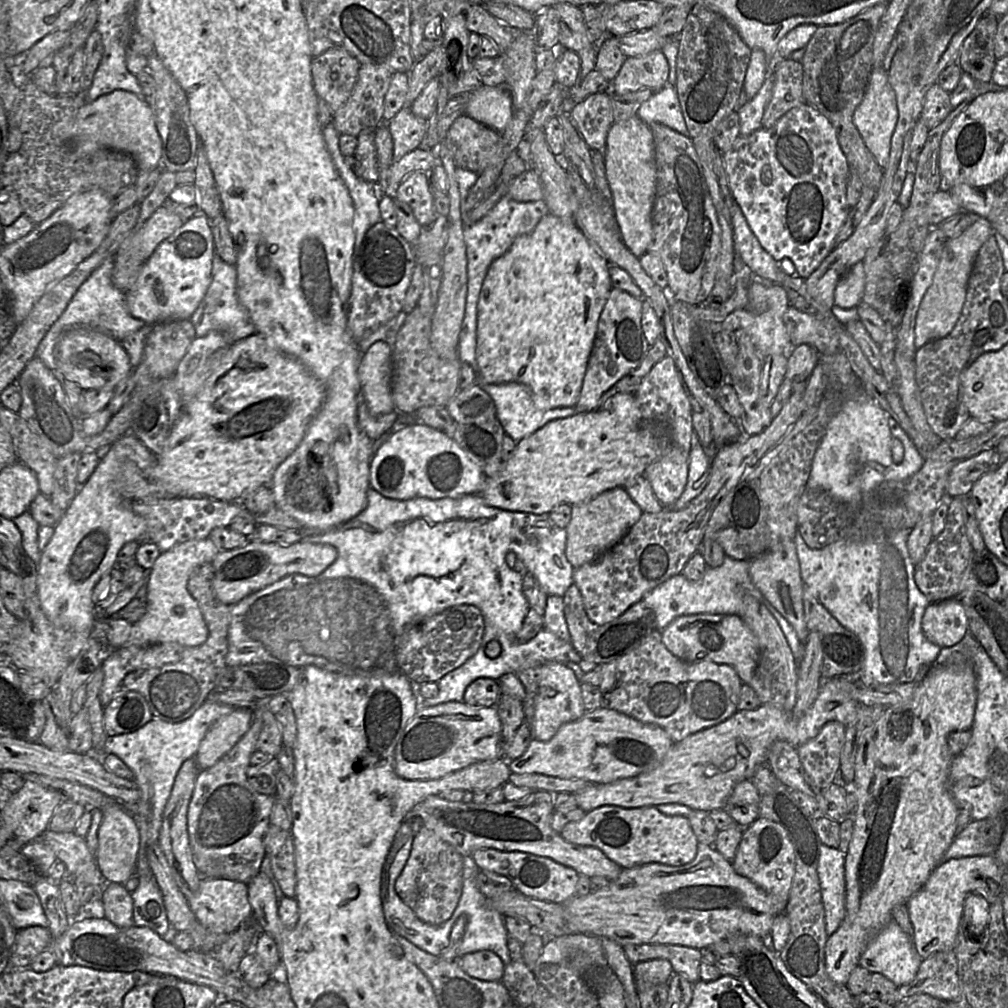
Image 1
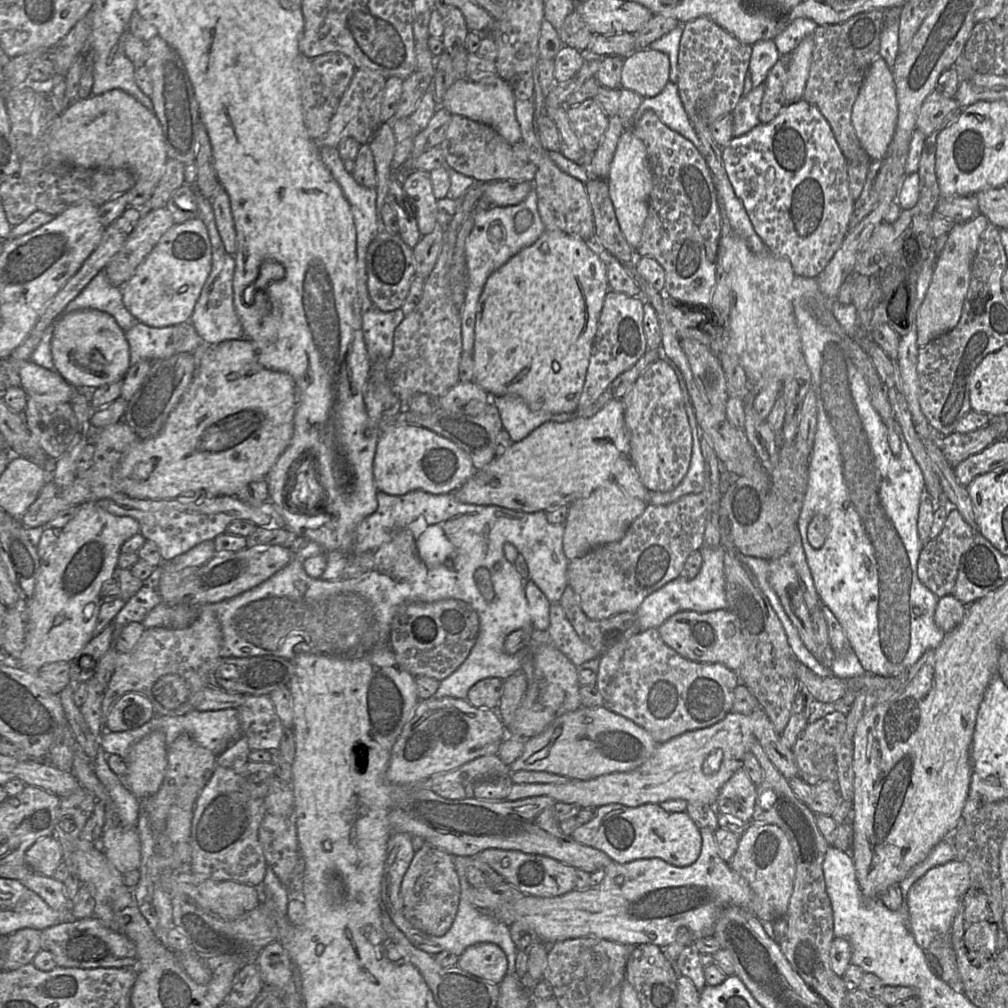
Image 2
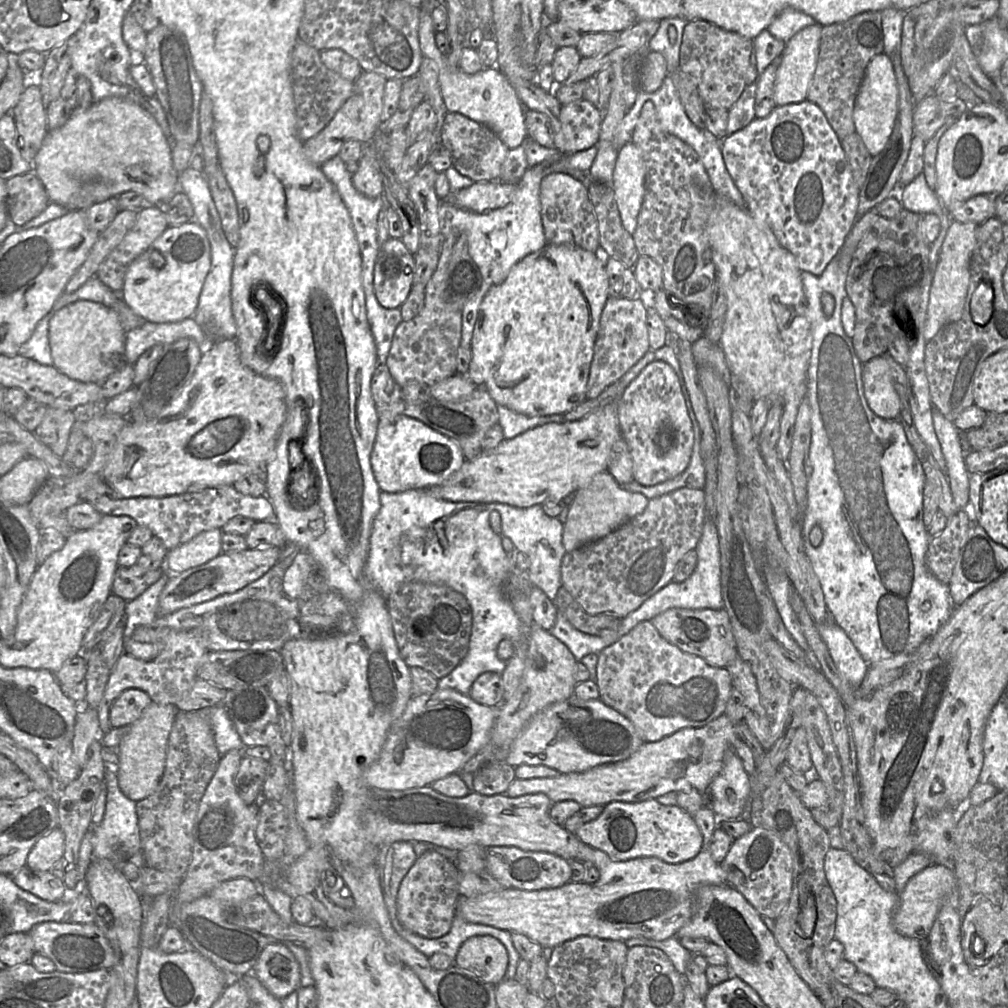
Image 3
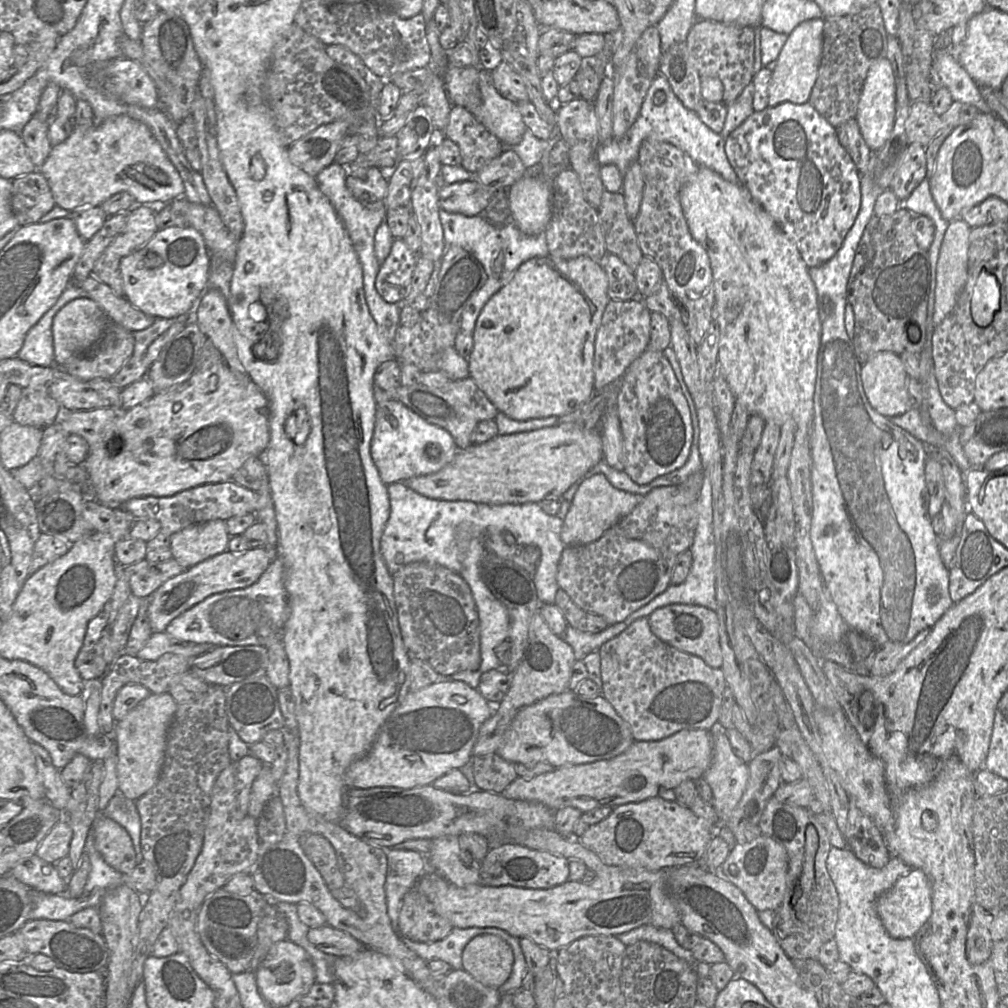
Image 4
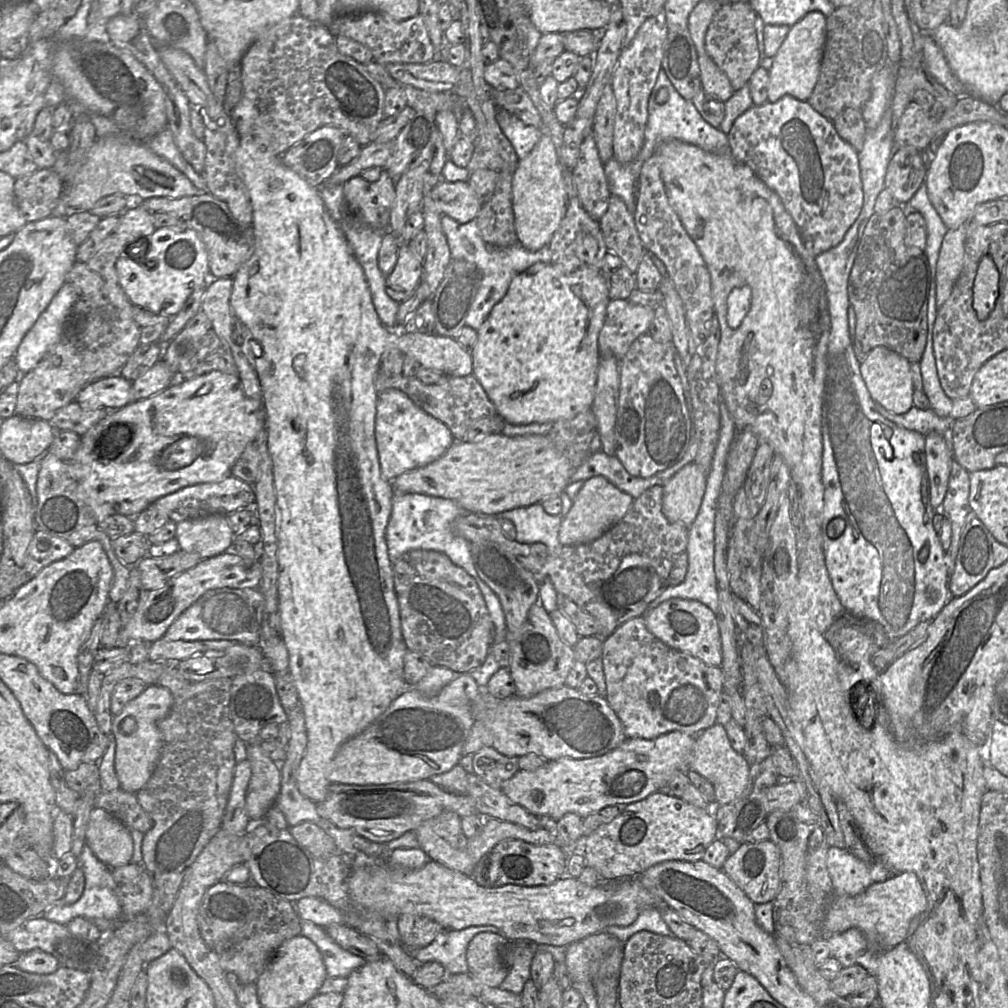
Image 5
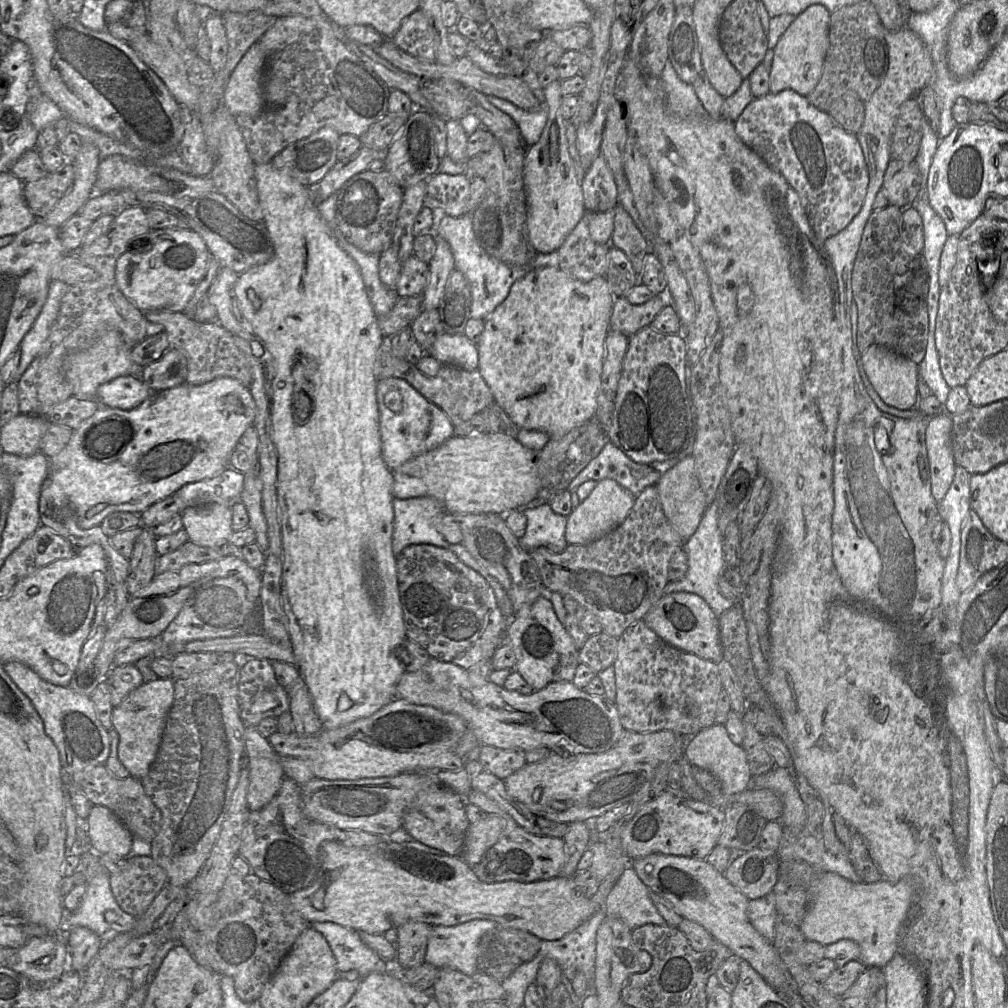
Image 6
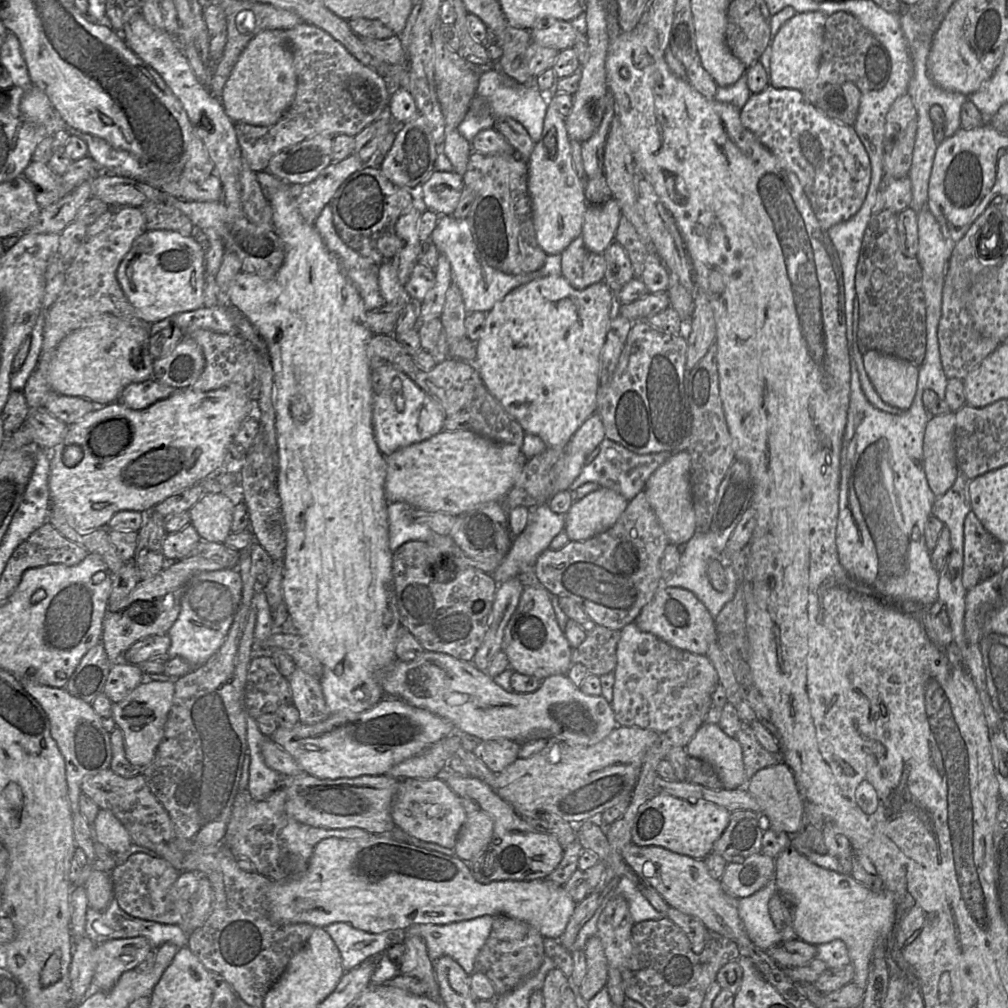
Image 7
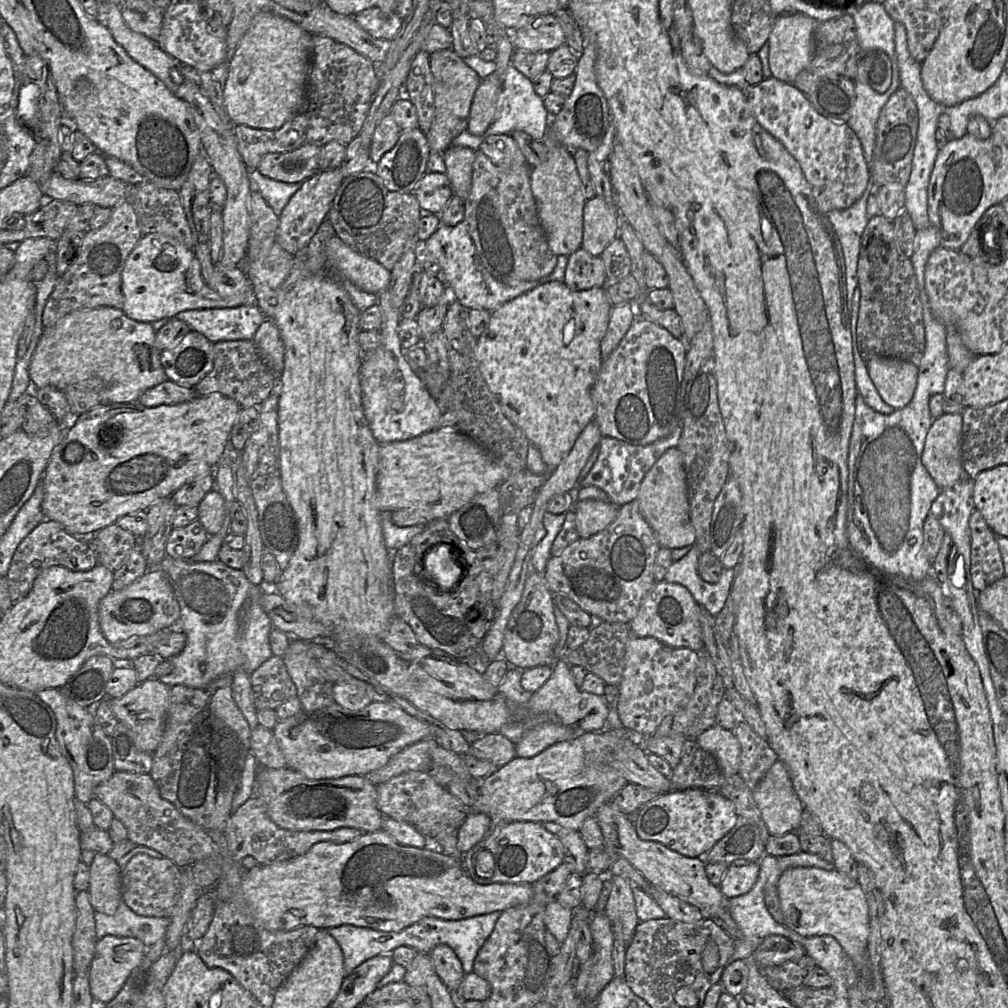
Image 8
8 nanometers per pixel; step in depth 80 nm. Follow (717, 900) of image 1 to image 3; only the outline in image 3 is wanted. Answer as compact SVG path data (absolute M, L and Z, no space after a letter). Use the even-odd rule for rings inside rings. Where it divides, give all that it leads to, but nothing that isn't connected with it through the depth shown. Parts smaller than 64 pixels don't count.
M710 806L693 816L702 836L700 853L692 860L668 864L656 857L612 861L606 853L582 845L578 859L599 870L600 878L593 884L573 883L553 889L526 891L504 887L475 897L461 896L456 913L470 923L492 926L527 936L543 948L551 948L580 936L625 942L643 937L662 941L676 935L693 914L695 890L705 884L725 885L726 874L710 853L710 843L720 819Z

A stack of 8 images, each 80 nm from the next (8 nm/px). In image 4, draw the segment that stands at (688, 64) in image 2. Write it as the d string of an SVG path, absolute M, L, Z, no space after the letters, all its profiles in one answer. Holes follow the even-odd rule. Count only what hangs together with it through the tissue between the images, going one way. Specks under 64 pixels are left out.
M696 20L688 33L686 44L693 65L700 77L716 77L721 80L724 88L721 102L725 105L732 103L755 75L755 32L755 27Z

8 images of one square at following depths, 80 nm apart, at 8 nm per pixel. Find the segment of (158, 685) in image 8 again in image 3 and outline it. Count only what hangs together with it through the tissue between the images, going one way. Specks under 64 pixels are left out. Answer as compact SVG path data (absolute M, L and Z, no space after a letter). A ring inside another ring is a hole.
M151 702L141 716L129 725L117 748L119 762L116 774L120 790L130 800L140 801L156 790L164 773L168 739L177 713L176 705Z

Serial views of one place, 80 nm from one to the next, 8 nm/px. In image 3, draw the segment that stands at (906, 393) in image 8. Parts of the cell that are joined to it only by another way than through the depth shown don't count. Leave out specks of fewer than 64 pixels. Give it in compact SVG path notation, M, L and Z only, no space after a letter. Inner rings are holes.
M888 355L877 356L863 364L862 382L869 408L883 419L896 420L902 404L893 385Z

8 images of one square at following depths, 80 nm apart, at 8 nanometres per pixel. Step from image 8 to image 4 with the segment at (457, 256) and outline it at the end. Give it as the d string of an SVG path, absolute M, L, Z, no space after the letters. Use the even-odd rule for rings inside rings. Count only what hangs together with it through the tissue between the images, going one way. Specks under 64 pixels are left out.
M440 208L439 215L446 246L464 248L482 264L487 274L485 284L466 306L460 321L461 331L473 335L477 319L485 304L511 280L520 265L529 259L549 255L546 231L531 236L520 231L512 221L504 226L495 227L483 216L469 217L442 211L442 208Z

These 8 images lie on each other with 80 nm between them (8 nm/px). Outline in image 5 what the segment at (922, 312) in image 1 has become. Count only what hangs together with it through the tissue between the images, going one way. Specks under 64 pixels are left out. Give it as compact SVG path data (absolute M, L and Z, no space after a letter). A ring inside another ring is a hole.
M967 224L949 229L945 234L937 262L936 305L938 309L949 298L964 263Z

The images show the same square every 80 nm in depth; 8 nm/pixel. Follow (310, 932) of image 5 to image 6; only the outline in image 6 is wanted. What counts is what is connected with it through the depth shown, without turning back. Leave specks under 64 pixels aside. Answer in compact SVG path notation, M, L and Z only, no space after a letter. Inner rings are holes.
M313 922L310 927L327 940L338 972L354 970L361 977L373 972L387 972L386 962L362 942L358 931L334 922Z

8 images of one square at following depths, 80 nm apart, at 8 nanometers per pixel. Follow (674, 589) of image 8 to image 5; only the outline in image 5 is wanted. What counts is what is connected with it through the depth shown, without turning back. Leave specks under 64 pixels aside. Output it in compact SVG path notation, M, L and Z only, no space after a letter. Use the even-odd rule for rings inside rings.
M673 598L645 614L648 630L667 646L699 658L705 664L721 667L722 644L717 615L706 605L695 601Z

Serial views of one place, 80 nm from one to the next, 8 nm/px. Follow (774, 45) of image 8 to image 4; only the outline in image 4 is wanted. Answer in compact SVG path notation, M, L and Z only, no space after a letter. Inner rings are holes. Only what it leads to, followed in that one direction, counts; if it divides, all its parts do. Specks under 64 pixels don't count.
M824 18L810 19L799 24L788 35L772 72L768 89L769 106L783 102L803 104L809 101L822 59L824 24Z

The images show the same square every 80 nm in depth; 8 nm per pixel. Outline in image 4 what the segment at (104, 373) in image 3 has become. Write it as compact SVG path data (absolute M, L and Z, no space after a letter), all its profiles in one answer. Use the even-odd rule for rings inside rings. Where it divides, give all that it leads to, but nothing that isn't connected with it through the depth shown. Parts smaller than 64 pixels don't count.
M88 297L76 298L64 305L52 324L54 365L64 366L72 357L90 350L102 337L110 319L105 311Z

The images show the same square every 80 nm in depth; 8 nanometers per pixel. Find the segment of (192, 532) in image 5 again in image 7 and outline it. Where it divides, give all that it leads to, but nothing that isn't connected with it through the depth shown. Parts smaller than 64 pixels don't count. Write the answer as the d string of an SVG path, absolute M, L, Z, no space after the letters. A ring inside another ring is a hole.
M206 493L188 510L201 540L224 543L231 534L235 501L223 493Z

